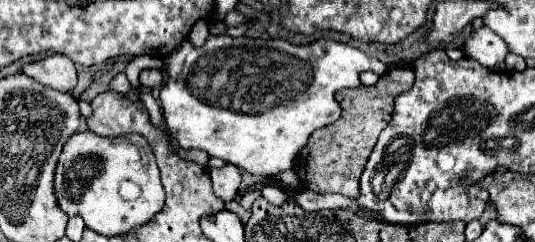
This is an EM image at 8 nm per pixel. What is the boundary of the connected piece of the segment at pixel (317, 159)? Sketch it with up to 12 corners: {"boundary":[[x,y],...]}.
{"boundary":[[394,67],[340,89],[342,115],[294,161],[304,189],[358,197],[392,101],[414,83]]}

